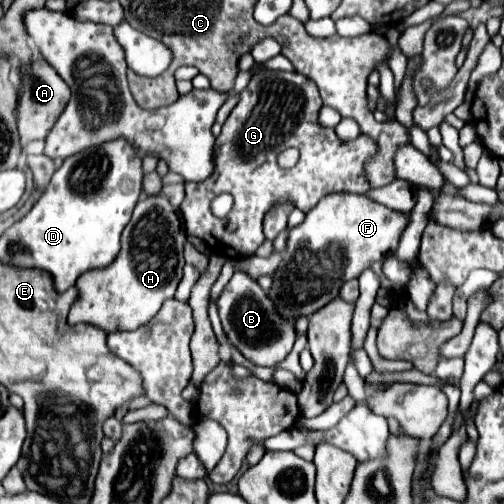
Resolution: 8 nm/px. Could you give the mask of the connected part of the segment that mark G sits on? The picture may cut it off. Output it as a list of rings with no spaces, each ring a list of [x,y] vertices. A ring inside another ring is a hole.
[[[254,66],[256,74],[252,76],[246,90],[242,90],[240,102],[230,114],[230,120],[224,122],[220,136],[214,144],[214,172],[204,182],[186,182],[186,196],[180,204],[180,216],[184,220],[186,234],[198,236],[204,240],[210,252],[224,254],[228,258],[244,258],[254,256],[258,246],[264,242],[262,234],[262,218],[264,214],[282,200],[292,200],[296,208],[302,208],[302,212],[312,210],[320,198],[332,192],[368,192],[368,178],[364,174],[364,164],[376,156],[376,142],[360,134],[352,142],[338,140],[334,128],[322,128],[318,124],[318,112],[320,112],[320,94],[316,84],[312,82],[312,98],[310,98],[310,80],[298,72],[266,72],[258,70]],[[286,148],[298,148],[300,160],[294,168],[282,170],[278,166],[278,154]],[[228,192],[234,199],[232,212],[226,218],[216,218],[210,210],[210,202],[218,196]]]

